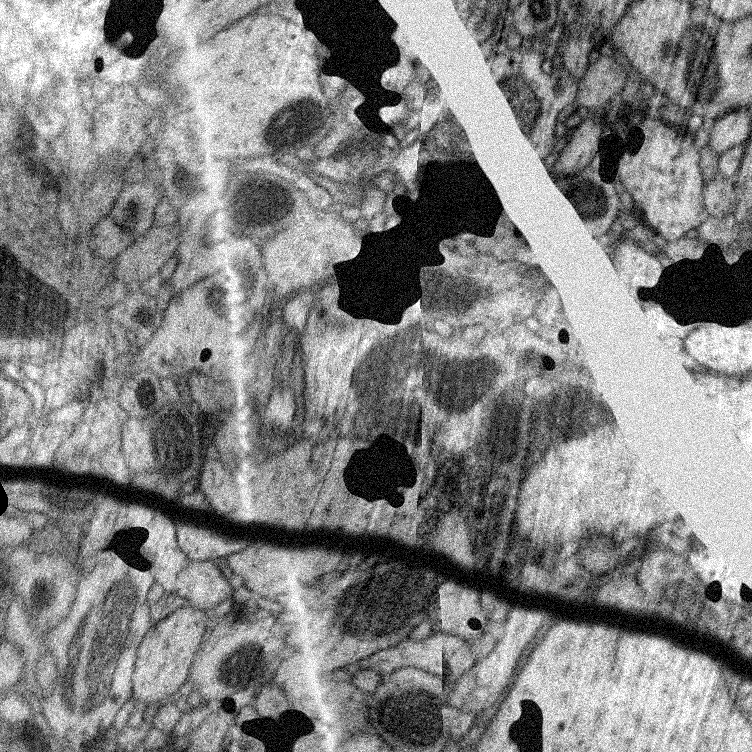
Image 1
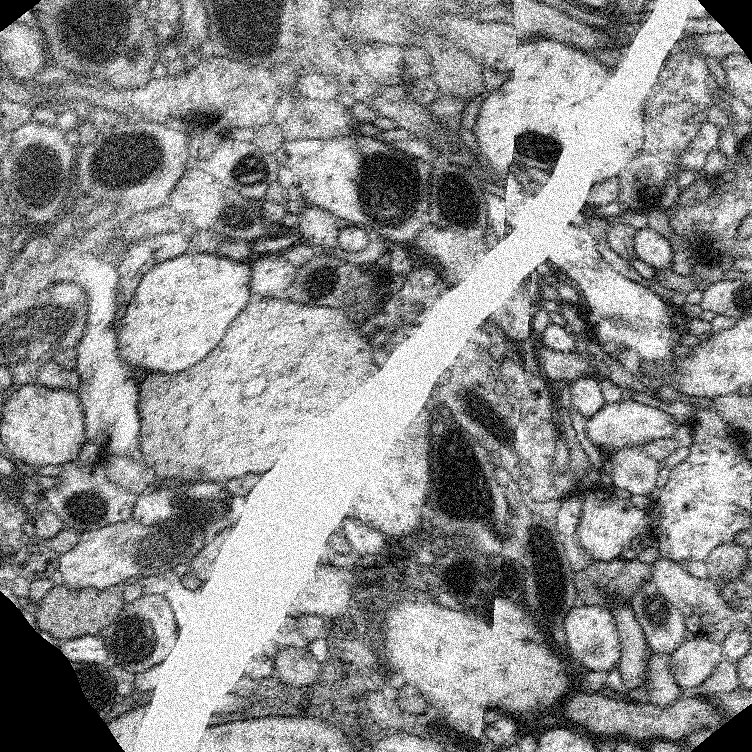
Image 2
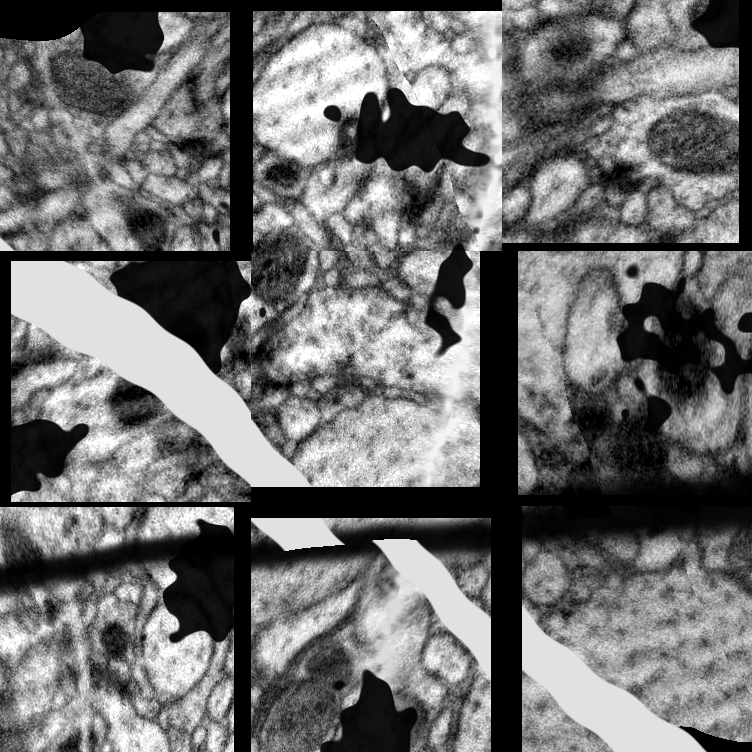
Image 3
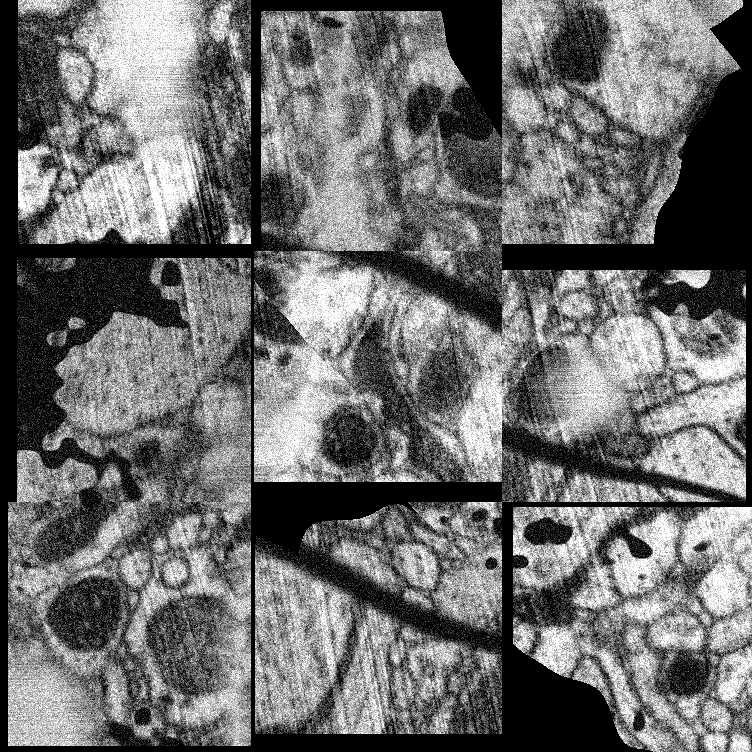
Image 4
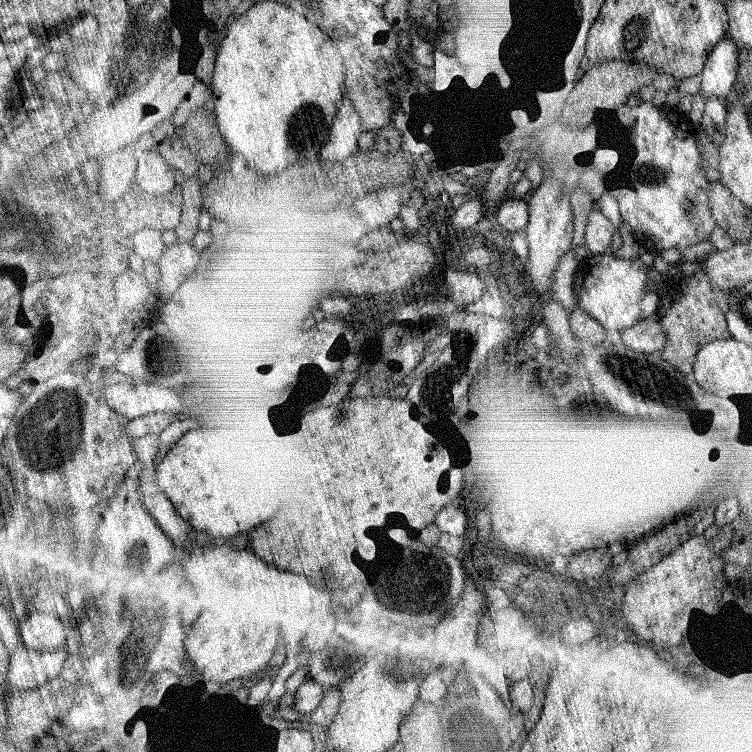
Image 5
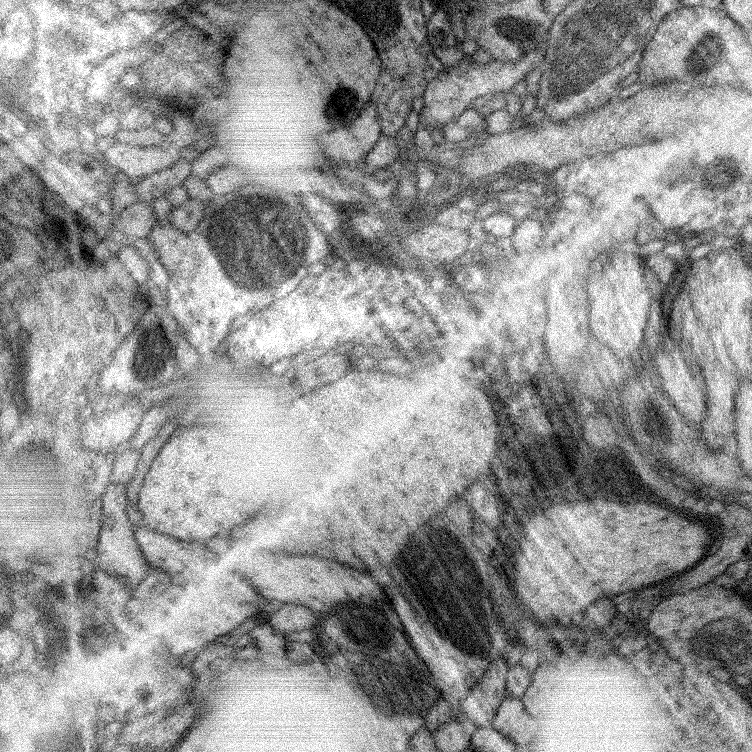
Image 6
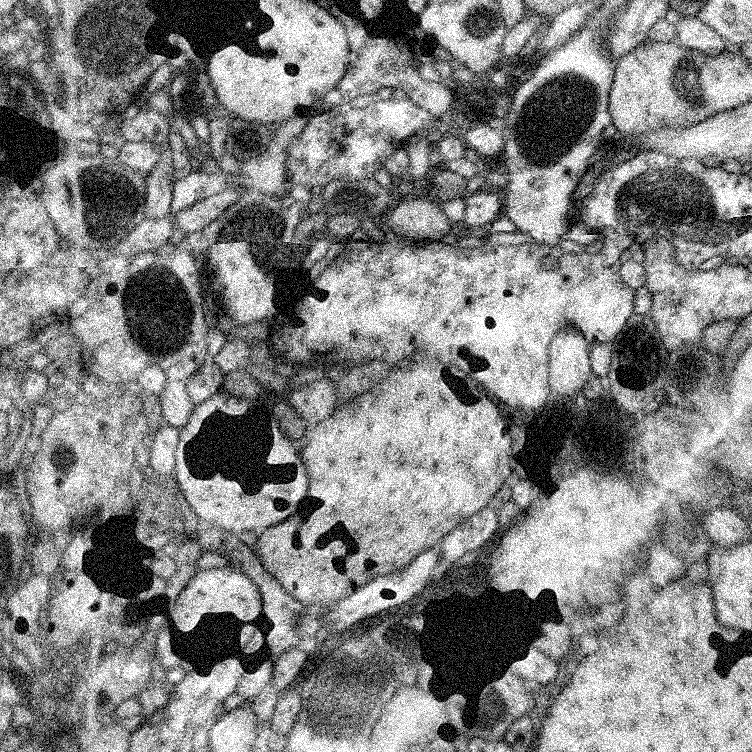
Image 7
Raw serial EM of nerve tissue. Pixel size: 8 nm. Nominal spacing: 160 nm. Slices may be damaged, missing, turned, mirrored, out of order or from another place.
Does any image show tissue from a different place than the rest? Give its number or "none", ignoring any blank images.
none

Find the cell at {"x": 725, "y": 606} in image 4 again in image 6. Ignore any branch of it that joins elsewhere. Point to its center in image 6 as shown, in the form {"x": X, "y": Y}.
{"x": 618, "y": 304}

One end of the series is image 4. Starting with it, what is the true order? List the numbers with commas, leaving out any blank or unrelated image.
4, 1, 2, 5, 6, 3, 7

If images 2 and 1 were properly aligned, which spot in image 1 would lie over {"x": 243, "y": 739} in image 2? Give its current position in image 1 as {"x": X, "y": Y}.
{"x": 536, "y": 685}

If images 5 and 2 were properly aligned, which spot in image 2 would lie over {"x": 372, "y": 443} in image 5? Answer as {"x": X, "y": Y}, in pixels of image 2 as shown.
{"x": 318, "y": 380}

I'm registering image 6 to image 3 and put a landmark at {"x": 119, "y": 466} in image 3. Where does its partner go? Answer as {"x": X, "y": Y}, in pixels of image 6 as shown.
{"x": 108, "y": 407}

